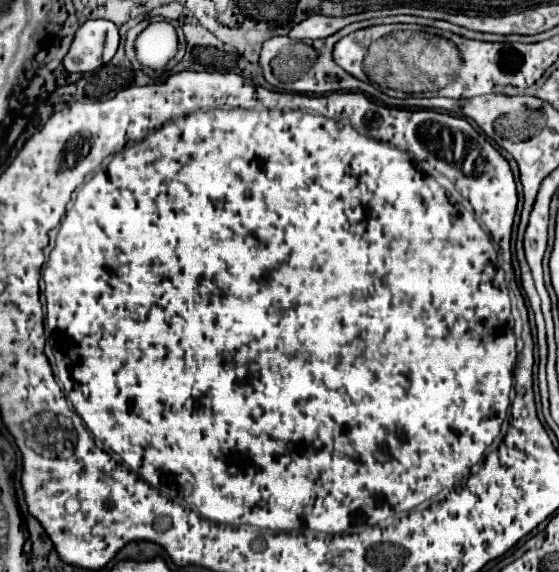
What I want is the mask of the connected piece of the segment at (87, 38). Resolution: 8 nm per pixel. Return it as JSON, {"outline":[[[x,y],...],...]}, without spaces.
{"outline":[[[88,20],[80,26],[64,58],[68,72],[90,72],[112,60],[118,50],[118,26],[110,20]]]}

